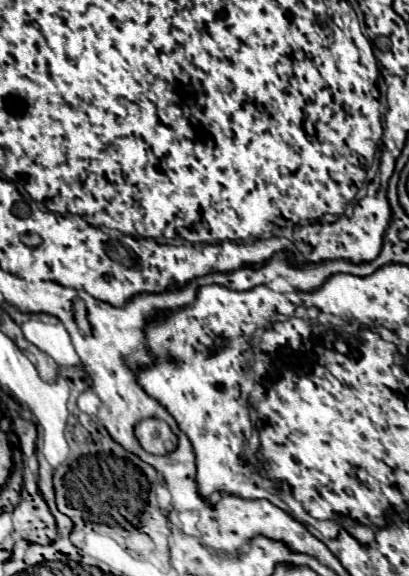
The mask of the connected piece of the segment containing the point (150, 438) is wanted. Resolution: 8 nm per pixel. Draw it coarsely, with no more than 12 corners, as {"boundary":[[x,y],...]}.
{"boundary":[[162,419],[136,425],[140,445],[154,455],[172,453],[178,437]]}

